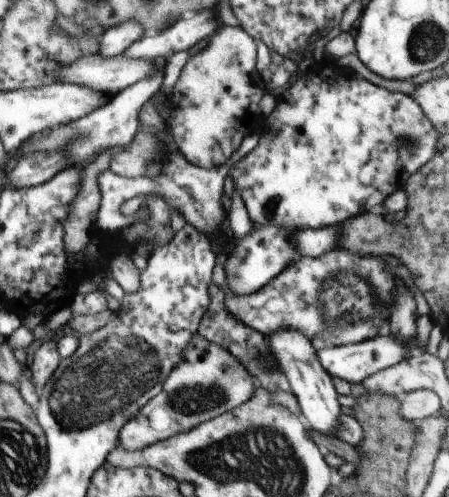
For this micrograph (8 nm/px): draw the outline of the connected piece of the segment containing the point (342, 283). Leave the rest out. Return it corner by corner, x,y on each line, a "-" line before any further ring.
329,250
321,258
301,258
293,262
255,294
241,298
226,295
224,305
235,320
265,336
285,326
295,328
305,336
319,336
319,342
313,342
317,347
359,344
377,336
381,322
389,319
395,275
384,272
386,265
381,257
351,256
347,250

